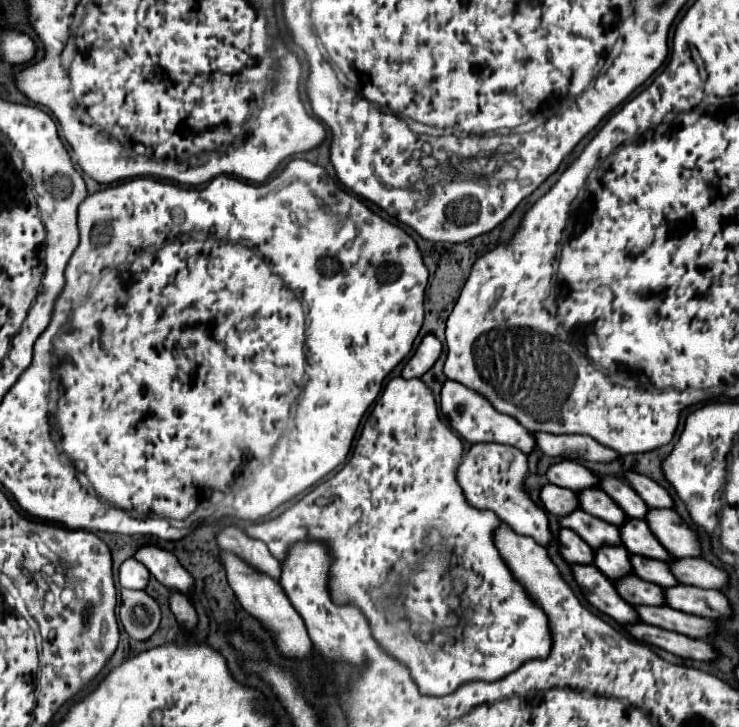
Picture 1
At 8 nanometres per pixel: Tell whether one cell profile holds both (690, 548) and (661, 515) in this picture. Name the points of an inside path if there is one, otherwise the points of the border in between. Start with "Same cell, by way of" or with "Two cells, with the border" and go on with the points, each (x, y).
Same cell, by way of (670, 527)

